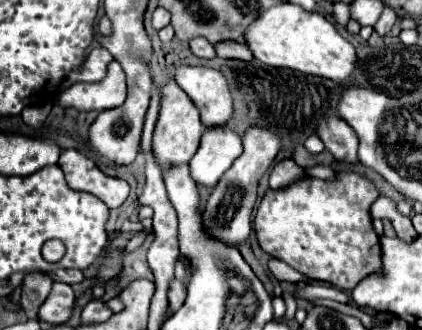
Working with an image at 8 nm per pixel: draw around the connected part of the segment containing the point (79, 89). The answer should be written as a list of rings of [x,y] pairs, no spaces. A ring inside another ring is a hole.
[[[118,61],[108,65],[108,73],[98,83],[76,83],[59,95],[63,107],[76,107],[78,111],[106,111],[124,103],[126,75]]]

